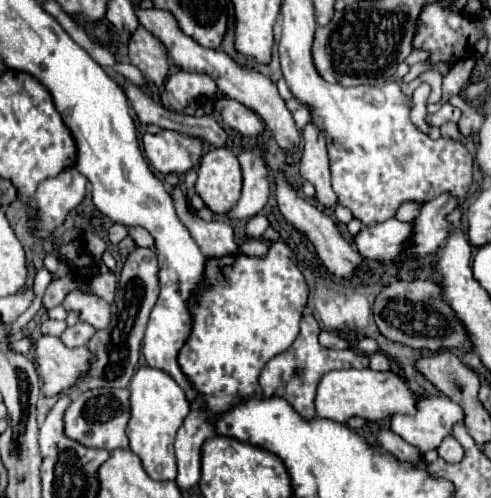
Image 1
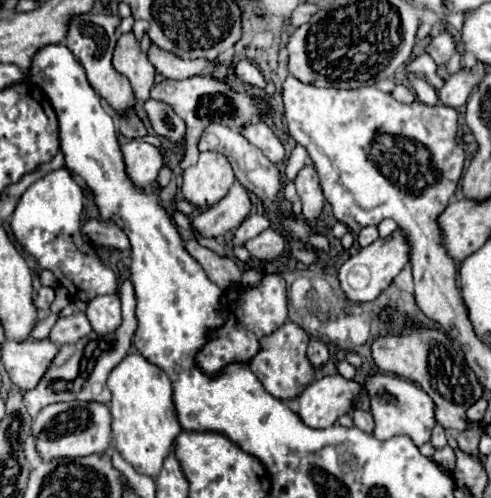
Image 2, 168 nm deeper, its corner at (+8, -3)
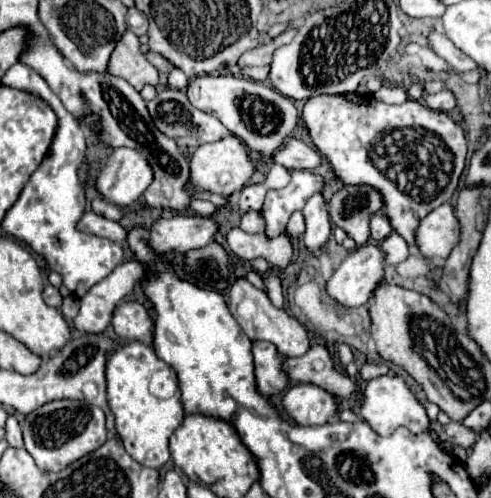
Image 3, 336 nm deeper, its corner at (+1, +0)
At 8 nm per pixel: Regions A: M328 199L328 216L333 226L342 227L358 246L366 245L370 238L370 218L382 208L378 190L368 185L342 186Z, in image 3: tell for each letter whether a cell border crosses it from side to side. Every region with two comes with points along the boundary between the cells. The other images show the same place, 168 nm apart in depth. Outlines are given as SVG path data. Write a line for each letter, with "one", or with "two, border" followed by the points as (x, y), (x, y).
A: one

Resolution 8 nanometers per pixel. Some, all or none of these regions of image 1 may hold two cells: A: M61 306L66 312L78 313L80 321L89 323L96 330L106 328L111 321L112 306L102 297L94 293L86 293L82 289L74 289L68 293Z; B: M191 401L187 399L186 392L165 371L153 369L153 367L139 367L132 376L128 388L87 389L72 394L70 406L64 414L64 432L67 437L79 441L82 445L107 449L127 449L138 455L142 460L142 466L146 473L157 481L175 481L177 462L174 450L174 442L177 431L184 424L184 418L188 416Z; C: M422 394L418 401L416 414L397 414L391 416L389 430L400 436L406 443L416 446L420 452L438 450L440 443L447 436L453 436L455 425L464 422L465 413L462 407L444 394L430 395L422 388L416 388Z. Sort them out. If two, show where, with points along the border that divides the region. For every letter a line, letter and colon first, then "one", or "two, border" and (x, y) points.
A: one
B: two, border (128, 388), (130, 393), (130, 416), (125, 433), (129, 449)
C: one

